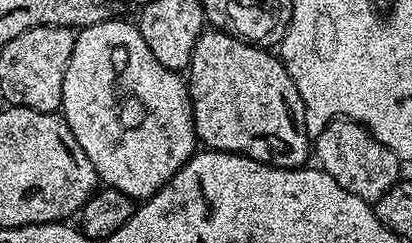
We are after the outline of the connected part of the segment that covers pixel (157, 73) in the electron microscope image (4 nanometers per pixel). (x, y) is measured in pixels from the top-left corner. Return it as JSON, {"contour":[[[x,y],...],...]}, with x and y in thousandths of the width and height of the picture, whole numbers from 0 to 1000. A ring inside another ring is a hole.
{"contour":[[[286,74],[189,119],[177,222],[158,288],[148,473],[167,535],[177,535],[187,601],[206,617],[206,650],[226,667],[233,728],[257,770],[294,782],[294,798],[330,831],[388,790],[478,621],[456,333],[371,239],[371,206],[352,189],[352,156],[342,156],[325,95],[306,99]]]}

